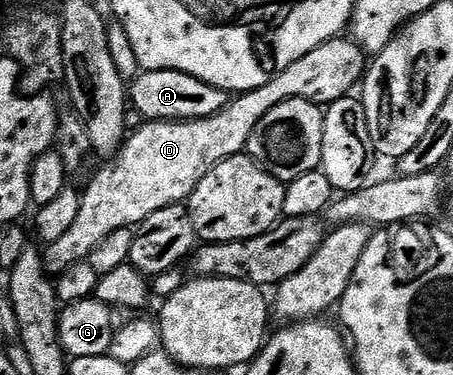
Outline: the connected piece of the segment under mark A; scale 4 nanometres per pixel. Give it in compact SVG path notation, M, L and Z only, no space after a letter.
M146 69L132 78L127 89L127 97L142 113L142 118L150 121L192 121L199 117L211 117L220 113L227 104L227 93L208 85L206 81L195 79L183 71L174 69Z

